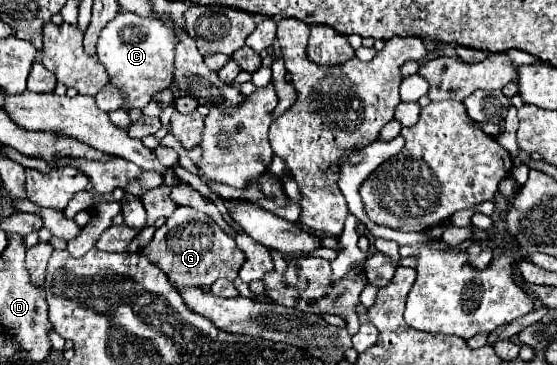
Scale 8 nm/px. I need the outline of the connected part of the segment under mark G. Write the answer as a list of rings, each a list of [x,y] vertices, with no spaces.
[[[178,207],[162,227],[156,229],[154,239],[142,249],[142,255],[158,265],[176,289],[184,287],[208,287],[216,279],[236,279],[242,263],[246,261],[244,251],[240,251],[230,235],[226,235],[212,217],[192,209]]]

